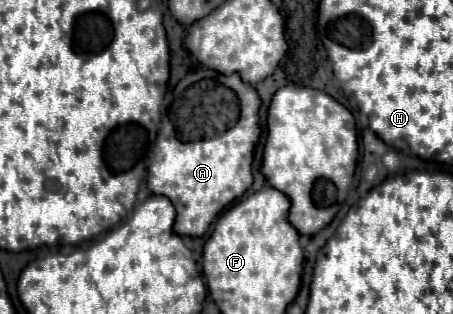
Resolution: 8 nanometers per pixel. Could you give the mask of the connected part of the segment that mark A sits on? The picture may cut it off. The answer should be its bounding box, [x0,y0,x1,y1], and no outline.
[147,68,261,238]

